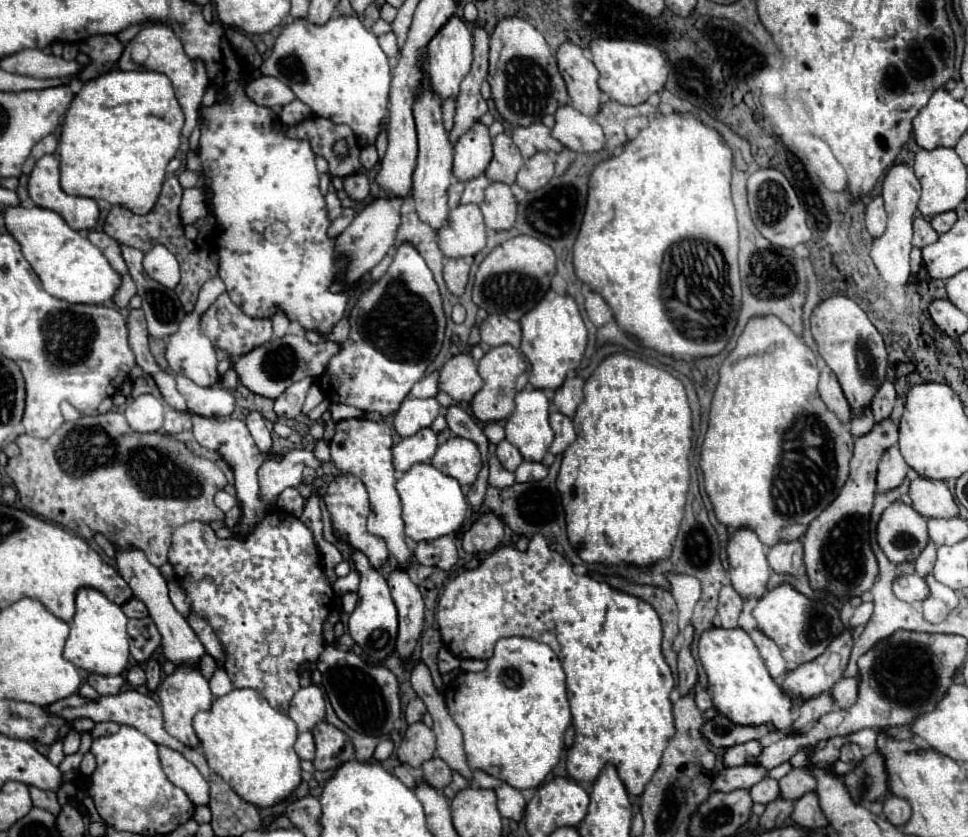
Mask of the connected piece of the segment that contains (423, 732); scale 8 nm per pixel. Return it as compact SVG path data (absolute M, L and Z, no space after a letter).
M422 721L408 727L404 741L398 747L398 757L402 763L420 767L424 761L432 759L436 751L436 737Z

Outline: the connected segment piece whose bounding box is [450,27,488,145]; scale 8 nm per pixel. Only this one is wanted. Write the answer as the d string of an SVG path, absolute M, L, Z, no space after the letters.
M482 27L474 29L474 63L472 63L472 71L466 75L466 79L460 85L460 95L456 97L456 117L454 117L454 127L450 131L450 143L454 145L486 111L486 99L480 95L480 85L488 75L488 33Z

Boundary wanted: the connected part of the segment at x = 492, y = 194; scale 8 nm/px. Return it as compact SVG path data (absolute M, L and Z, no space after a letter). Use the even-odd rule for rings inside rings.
M500 181L490 183L486 189L486 199L480 205L480 209L484 213L486 227L496 231L510 229L516 219L516 199L512 195L510 185Z

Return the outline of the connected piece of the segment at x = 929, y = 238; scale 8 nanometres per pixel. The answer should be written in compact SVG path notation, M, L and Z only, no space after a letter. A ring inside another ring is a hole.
M924 217L914 219L914 241L912 241L914 247L920 247L922 249L922 247L934 243L938 237L940 235L932 229L932 225L930 225L928 219L924 219Z

